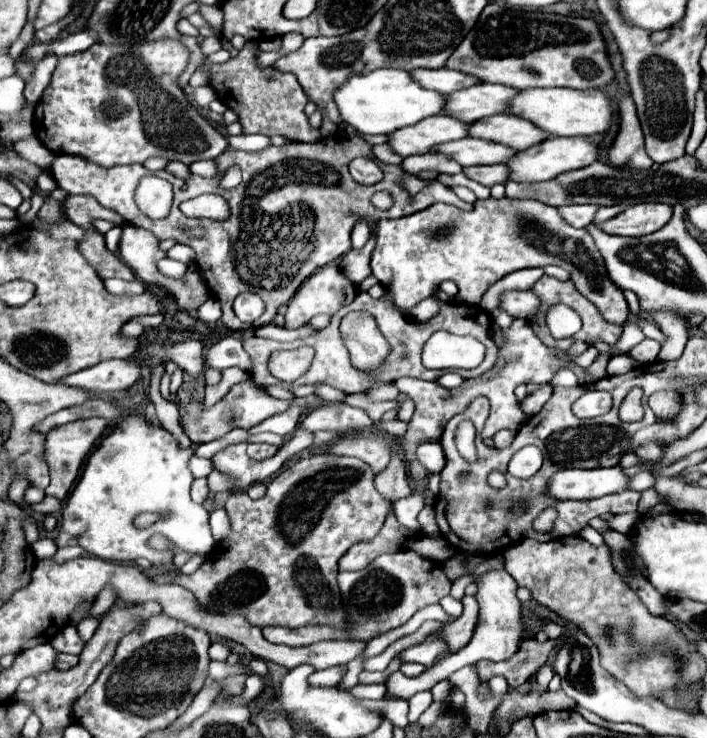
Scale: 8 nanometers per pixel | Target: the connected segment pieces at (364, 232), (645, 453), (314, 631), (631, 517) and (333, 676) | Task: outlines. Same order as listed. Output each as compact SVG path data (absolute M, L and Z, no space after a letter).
M358 222L352 230L352 246L354 248L362 248L370 238L370 228L364 222Z
M646 444L642 448L638 448L636 452L642 460L652 460L652 462L658 462L662 458L662 446L656 446L656 444Z
M266 626L262 630L264 638L274 644L288 644L288 646L308 646L320 640L340 640L346 634L342 634L336 628L328 626L306 626L306 628L274 628Z
M634 512L634 514L622 514L622 516L614 516L614 518L610 518L608 520L608 524L610 524L610 528L612 530L616 530L616 532L630 532L630 528L636 524L636 520L638 520L638 514Z
M332 666L326 670L316 670L310 676L310 684L314 686L336 686L342 680L342 670L340 666Z

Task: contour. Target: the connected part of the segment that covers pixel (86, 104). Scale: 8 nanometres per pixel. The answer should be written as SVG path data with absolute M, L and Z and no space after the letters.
M162 38L136 46L94 44L84 52L62 56L52 82L36 104L36 134L52 152L82 156L100 166L142 164L156 154L184 164L218 158L226 150L224 134L188 102L184 90L178 86L178 76L184 72L188 60L190 50L178 38Z

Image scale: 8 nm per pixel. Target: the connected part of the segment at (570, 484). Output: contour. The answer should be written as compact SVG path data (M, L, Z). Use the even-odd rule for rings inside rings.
M622 466L594 470L560 470L552 476L548 492L558 500L592 500L628 490L630 478Z

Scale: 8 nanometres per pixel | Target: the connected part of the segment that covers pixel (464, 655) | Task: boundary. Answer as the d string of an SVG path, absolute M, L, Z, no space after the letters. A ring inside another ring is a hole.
M492 570L492 572L486 572L484 576L480 576L476 580L478 584L478 594L476 594L476 600L480 604L480 620L478 620L478 626L476 626L476 632L472 636L472 640L460 650L456 652L454 656L448 656L444 658L444 662L440 662L440 666L432 666L428 668L422 676L416 676L416 678L408 678L404 676L400 670L390 674L386 686L388 686L388 694L392 696L398 696L398 698L412 698L412 694L416 692L422 692L422 690L430 690L434 684L438 684L440 680L446 680L452 672L468 666L468 664L476 664L480 660L492 660L492 662L500 662L500 660L508 660L516 654L516 650L520 648L520 642L526 638L526 624L524 624L524 618L522 618L522 604L516 596L516 582L514 578L508 574L508 572L498 572L498 570Z

